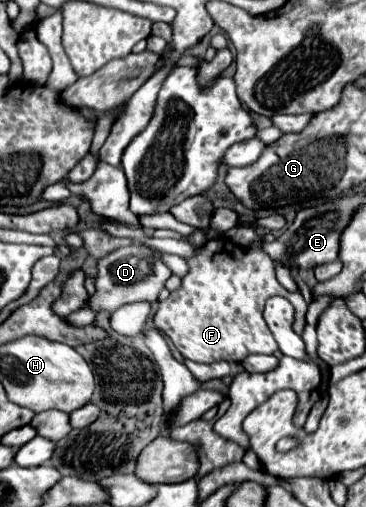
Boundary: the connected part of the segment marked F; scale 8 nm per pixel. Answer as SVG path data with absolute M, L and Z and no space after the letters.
M223 239L209 241L199 255L187 261L191 271L183 277L181 289L173 291L165 301L159 301L155 327L173 341L183 359L197 363L241 363L247 355L253 353L275 353L275 339L263 319L265 301L273 295L289 299L289 303L295 307L293 331L297 335L303 333L307 301L299 291L291 293L279 285L275 279L273 259L259 249L259 243L253 243L247 249L229 245L231 243Z

